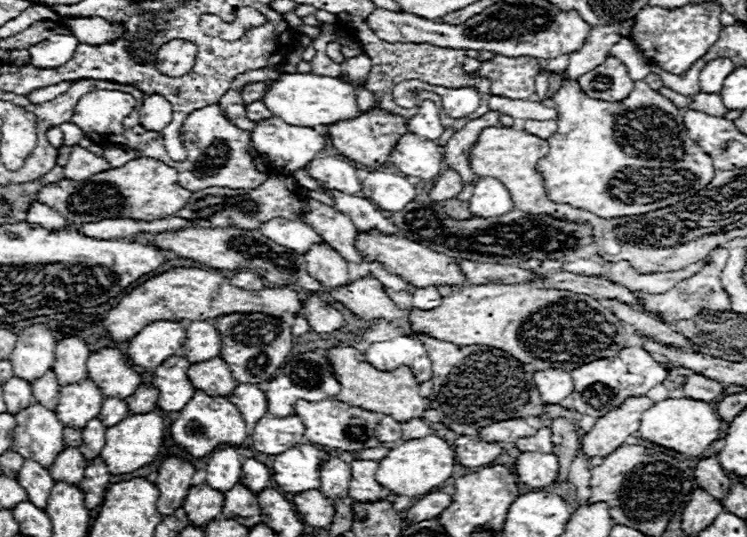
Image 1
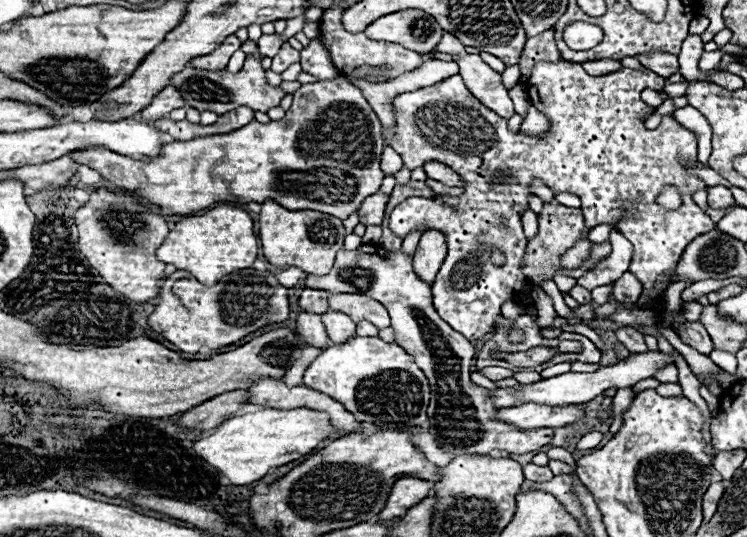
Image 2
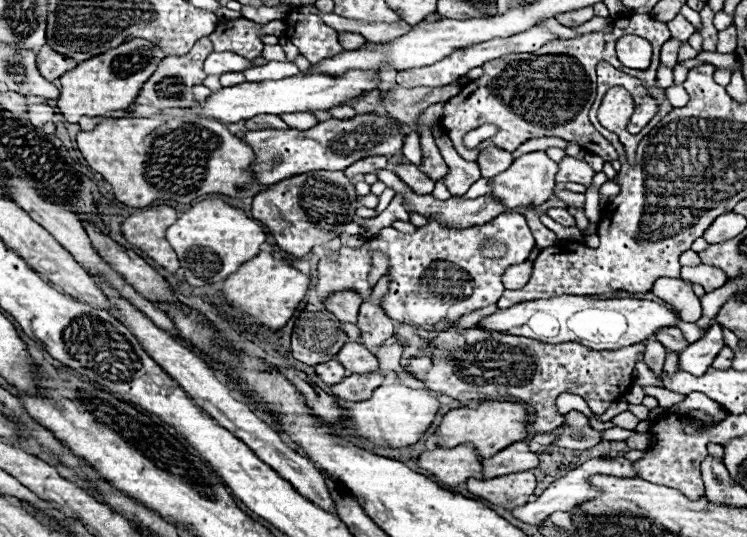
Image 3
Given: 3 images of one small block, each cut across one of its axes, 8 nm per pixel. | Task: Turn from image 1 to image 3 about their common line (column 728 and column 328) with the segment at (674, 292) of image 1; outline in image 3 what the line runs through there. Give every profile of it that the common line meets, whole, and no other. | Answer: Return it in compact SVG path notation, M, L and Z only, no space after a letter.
M336 292L328 296L324 306L342 322L356 322L358 318L358 308L362 304L362 298L356 292Z

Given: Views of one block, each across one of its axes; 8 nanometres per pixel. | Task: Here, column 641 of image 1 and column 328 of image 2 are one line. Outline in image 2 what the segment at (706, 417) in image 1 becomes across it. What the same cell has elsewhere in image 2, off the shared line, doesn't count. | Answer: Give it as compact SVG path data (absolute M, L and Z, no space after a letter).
M262 408L252 414L232 416L224 420L216 428L216 432L194 442L194 452L198 458L208 462L222 476L226 476L230 484L246 486L266 476L270 468L284 466L292 460L302 458L304 454L310 454L318 446L318 442L328 438L332 432L336 430L328 428L328 416L324 416L324 412L308 408L294 408L294 410Z

